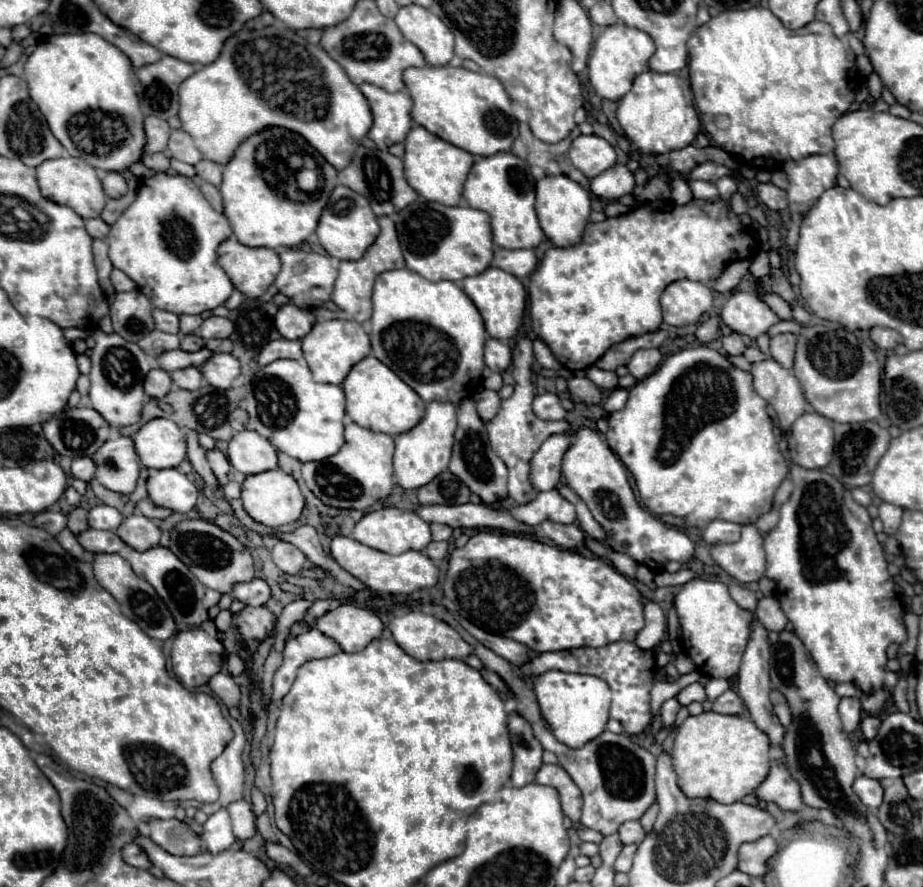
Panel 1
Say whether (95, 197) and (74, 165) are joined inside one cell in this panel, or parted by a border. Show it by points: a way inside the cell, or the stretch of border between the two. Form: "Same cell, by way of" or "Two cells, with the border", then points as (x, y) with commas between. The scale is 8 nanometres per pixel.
Same cell, by way of (89, 178)

